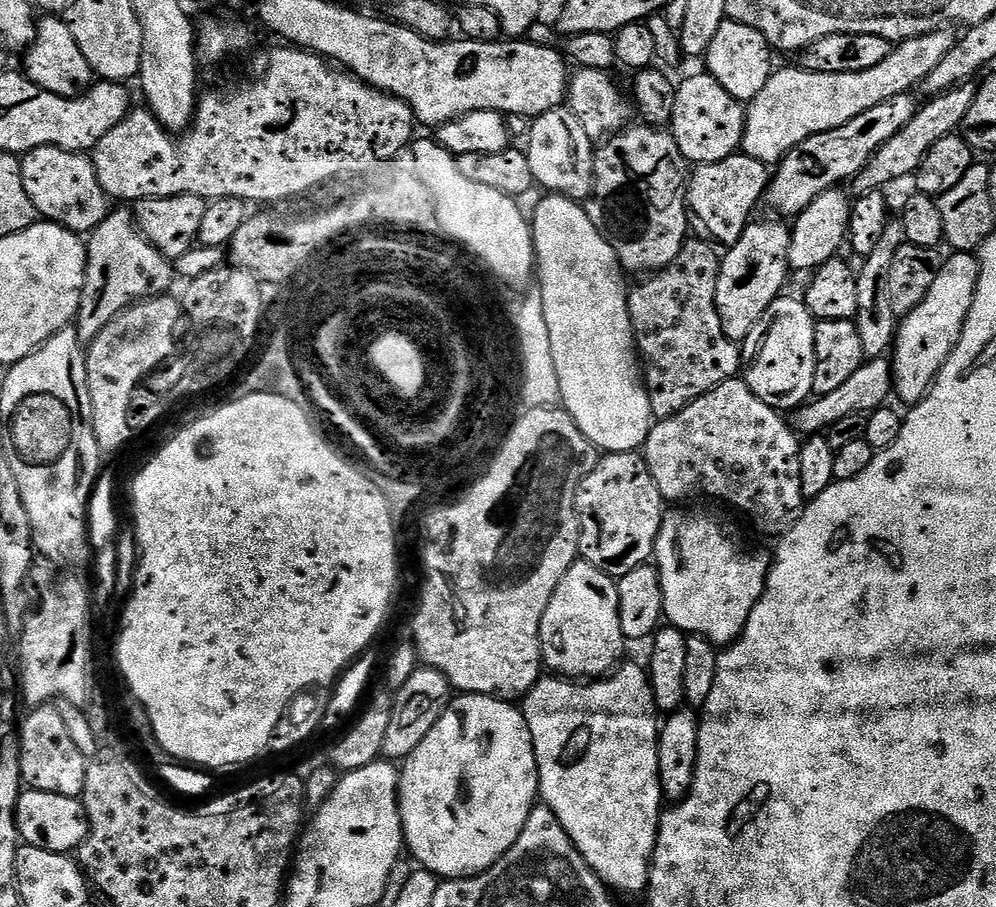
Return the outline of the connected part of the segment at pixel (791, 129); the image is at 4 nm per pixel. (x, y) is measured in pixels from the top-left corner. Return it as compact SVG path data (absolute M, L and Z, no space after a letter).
M935 28L933 32L927 32L921 36L915 36L909 40L901 40L893 47L891 54L882 62L878 62L878 66L870 66L870 70L858 70L850 74L822 74L821 72L808 72L805 68L793 66L793 68L784 68L773 71L770 79L766 82L766 86L762 86L762 90L758 90L758 94L747 105L746 115L744 118L744 142L742 145L742 152L750 158L758 159L767 166L779 165L783 160L785 154L794 146L798 146L802 142L806 142L806 138L810 138L814 134L822 134L826 130L834 130L846 126L846 122L850 122L850 118L858 118L858 114L866 114L866 110L870 110L870 106L878 106L882 102L886 102L890 98L894 98L903 92L912 92L916 87L923 85L924 79L930 74L930 70L934 70L934 66L938 66L938 62L942 62L942 58L946 58L946 54L950 54L950 50L954 50L958 36L957 33L948 32L952 30L945 30L944 28Z

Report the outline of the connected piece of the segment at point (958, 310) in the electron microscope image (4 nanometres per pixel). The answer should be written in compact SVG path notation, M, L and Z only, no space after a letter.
M953 251L944 261L942 270L938 270L938 278L934 278L934 286L930 286L930 294L910 310L908 316L899 321L896 329L896 343L890 356L892 366L892 387L895 399L900 399L904 406L917 404L930 390L936 376L942 370L946 358L954 350L958 338L962 334L962 326L966 322L966 314L970 314L970 306L974 302L974 294L978 290L980 262L973 253Z

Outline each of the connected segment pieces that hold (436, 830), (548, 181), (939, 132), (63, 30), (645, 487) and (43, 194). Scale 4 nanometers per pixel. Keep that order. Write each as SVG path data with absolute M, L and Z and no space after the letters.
M460 694L445 708L444 713L434 722L430 734L422 738L422 743L414 754L403 761L400 773L400 825L404 827L404 844L412 851L411 859L421 869L432 872L437 878L444 880L464 880L467 876L477 876L490 866L494 866L518 842L518 834L522 834L522 826L526 826L526 818L530 818L532 809L537 807L540 794L540 779L538 778L538 762L534 754L534 742L530 738L530 726L526 726L523 711L515 703L499 700L496 696L473 696Z
M567 106L552 108L548 112L543 112L541 116L535 117L531 121L532 129L528 132L528 145L526 151L528 153L528 161L530 162L530 174L533 181L545 193L555 194L557 196L568 196L577 202L587 201L592 195L592 157L594 155L594 141L586 134L586 130L582 130L582 126L578 123L578 118L574 118L574 114Z
M965 82L957 88L951 88L949 92L943 92L940 96L931 97L924 102L928 104L921 103L916 109L914 118L910 118L910 122L906 122L906 126L902 126L902 130L898 130L898 134L890 138L890 142L886 142L872 155L870 162L866 162L861 172L852 177L851 195L859 198L871 192L887 189L887 184L892 184L895 180L904 180L907 176L909 179L920 169L920 161L924 159L930 146L934 146L934 142L942 138L953 135L959 129L962 118L966 118L966 110L970 110L970 102L974 102L975 93L976 84Z
M44 14L39 17L36 37L28 45L23 56L23 75L50 94L82 96L94 83L90 62L86 60L86 54L82 54L78 42L74 42L74 34L70 34L70 26L64 21L63 15Z
M639 451L609 452L599 458L576 488L580 556L607 576L619 578L653 559L666 501Z
M42 146L23 153L20 169L22 186L45 221L61 224L77 234L90 234L108 217L109 197L104 195L98 174L85 153Z

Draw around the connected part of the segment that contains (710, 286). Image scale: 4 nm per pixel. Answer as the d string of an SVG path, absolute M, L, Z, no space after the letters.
M685 239L684 249L660 271L643 277L637 288L628 294L628 313L632 319L632 335L636 337L636 350L642 361L642 379L648 389L650 410L657 421L670 418L690 402L702 398L722 382L733 379L742 368L742 348L737 341L726 338L722 318L718 318L716 283L720 277L721 257L707 239Z

